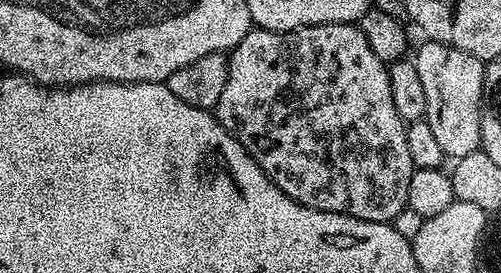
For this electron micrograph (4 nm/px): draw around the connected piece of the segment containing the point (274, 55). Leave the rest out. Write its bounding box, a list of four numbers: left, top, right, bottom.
[214,24,414,224]

